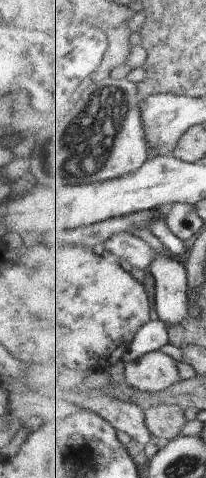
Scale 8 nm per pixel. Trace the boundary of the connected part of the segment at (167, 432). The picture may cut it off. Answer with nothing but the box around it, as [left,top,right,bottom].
[146,406,187,445]

